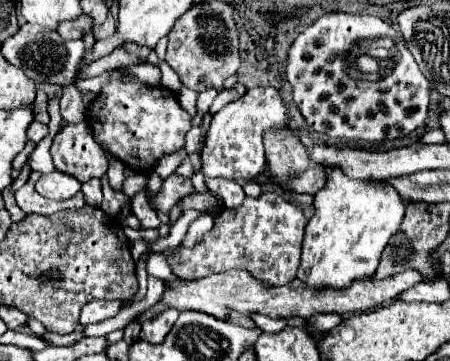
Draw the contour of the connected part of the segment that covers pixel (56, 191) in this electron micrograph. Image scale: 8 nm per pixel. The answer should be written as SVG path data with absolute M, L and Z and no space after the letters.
M53 170L39 178L35 190L39 190L39 194L51 200L67 200L81 190L81 182L77 178L69 178L59 170Z

